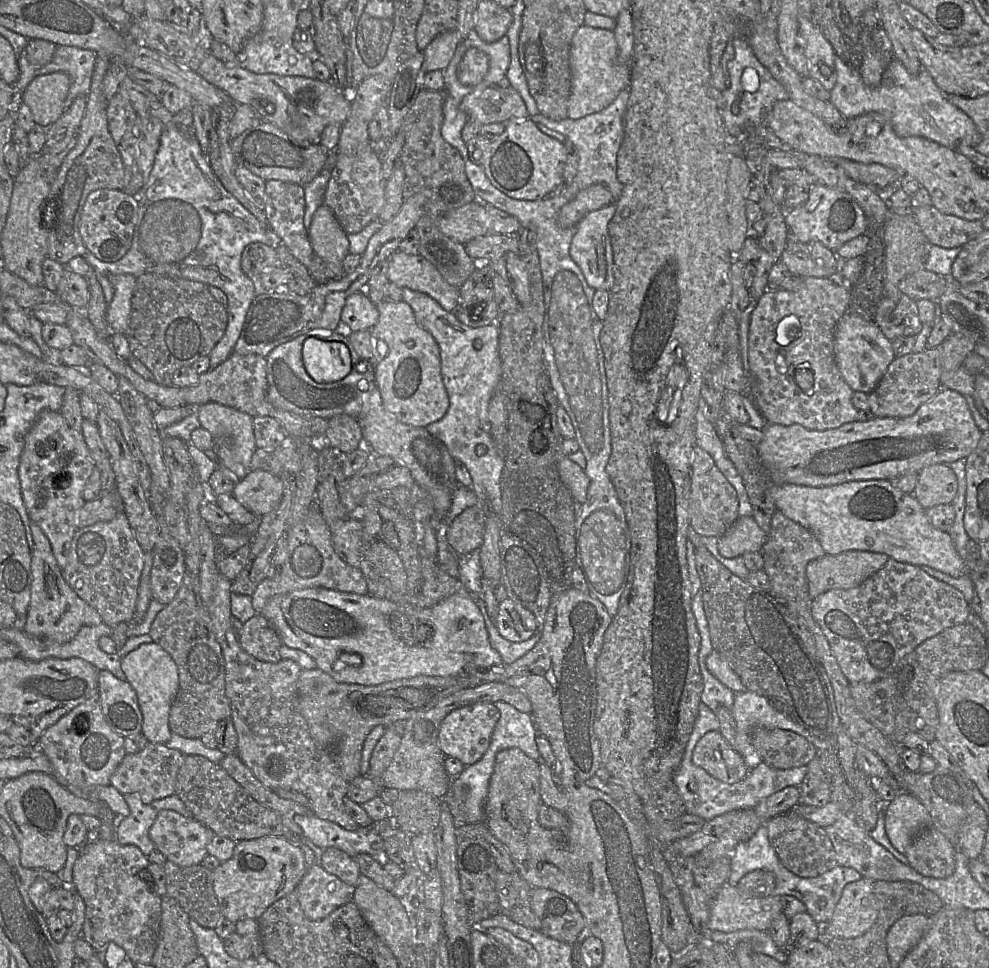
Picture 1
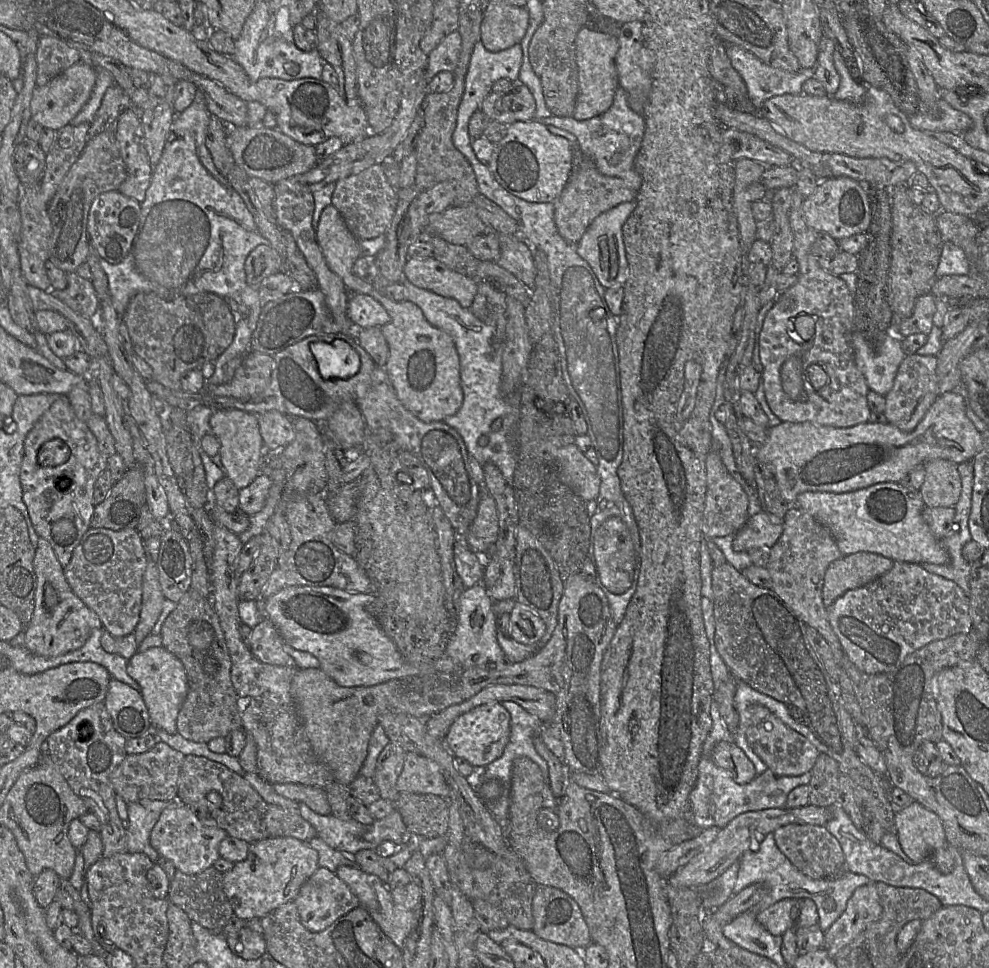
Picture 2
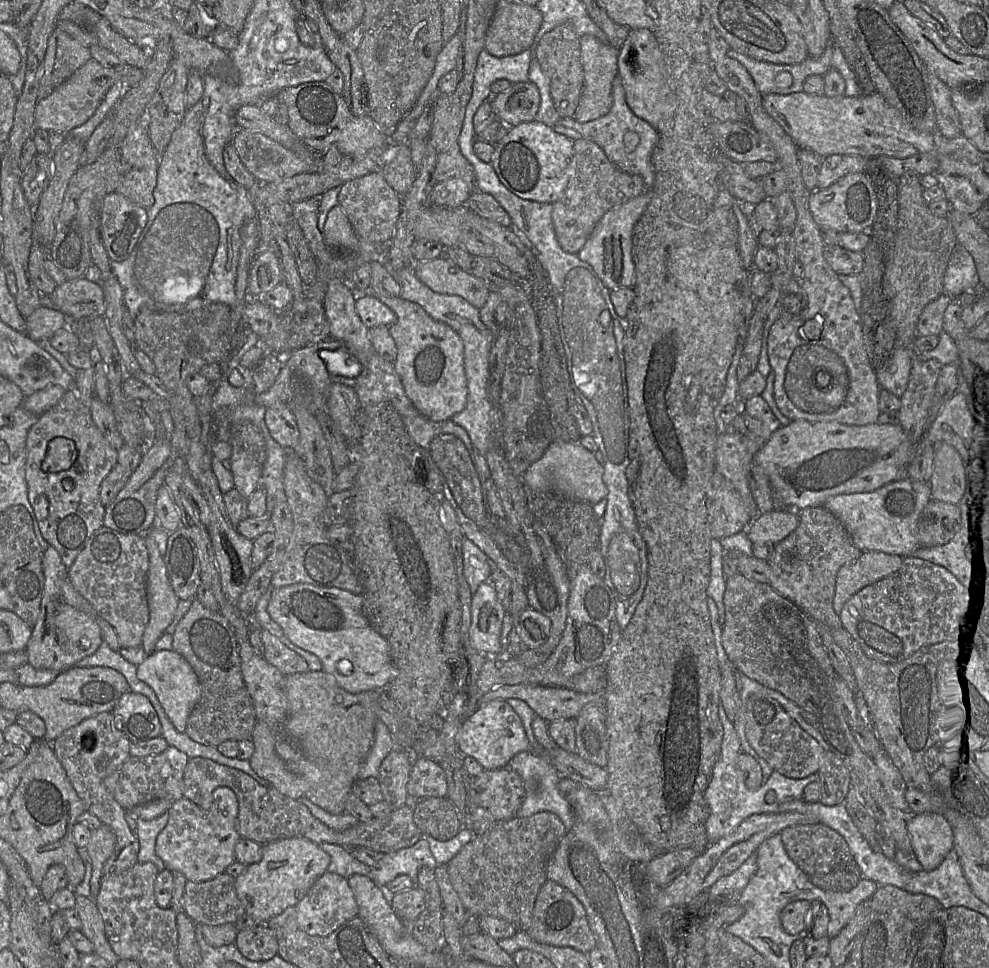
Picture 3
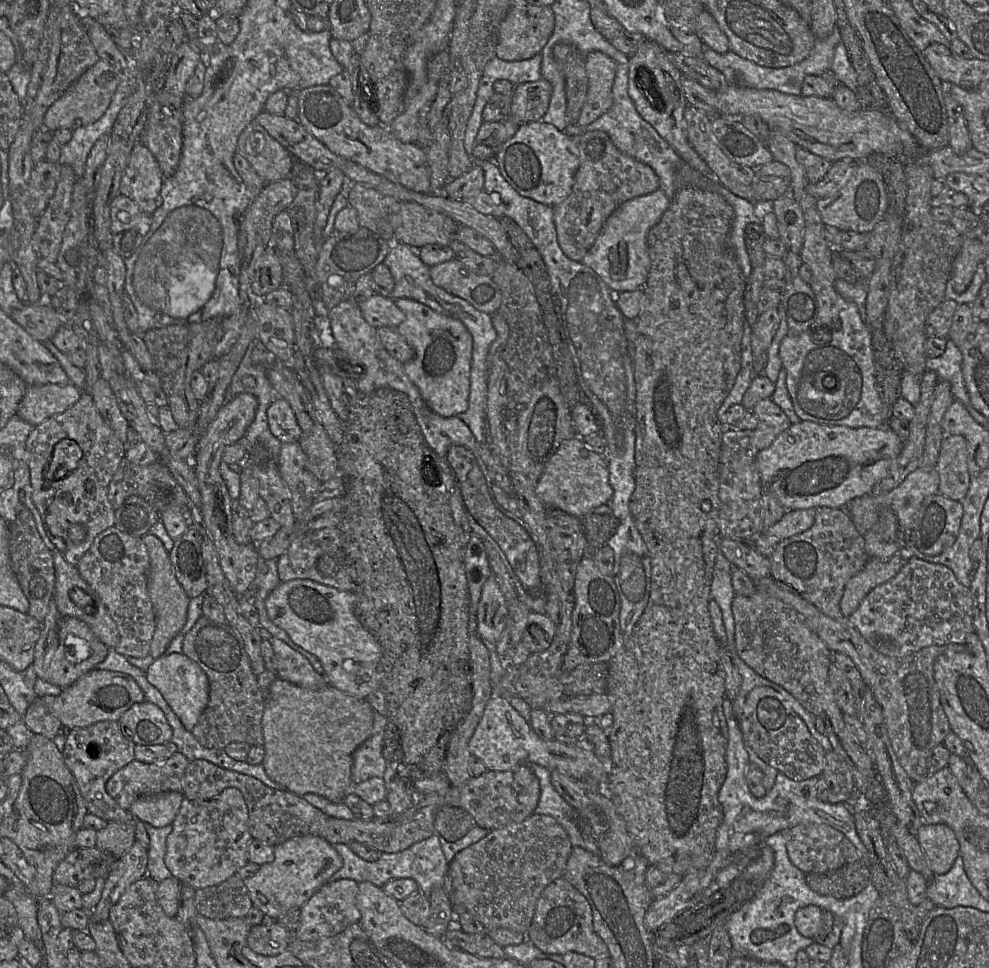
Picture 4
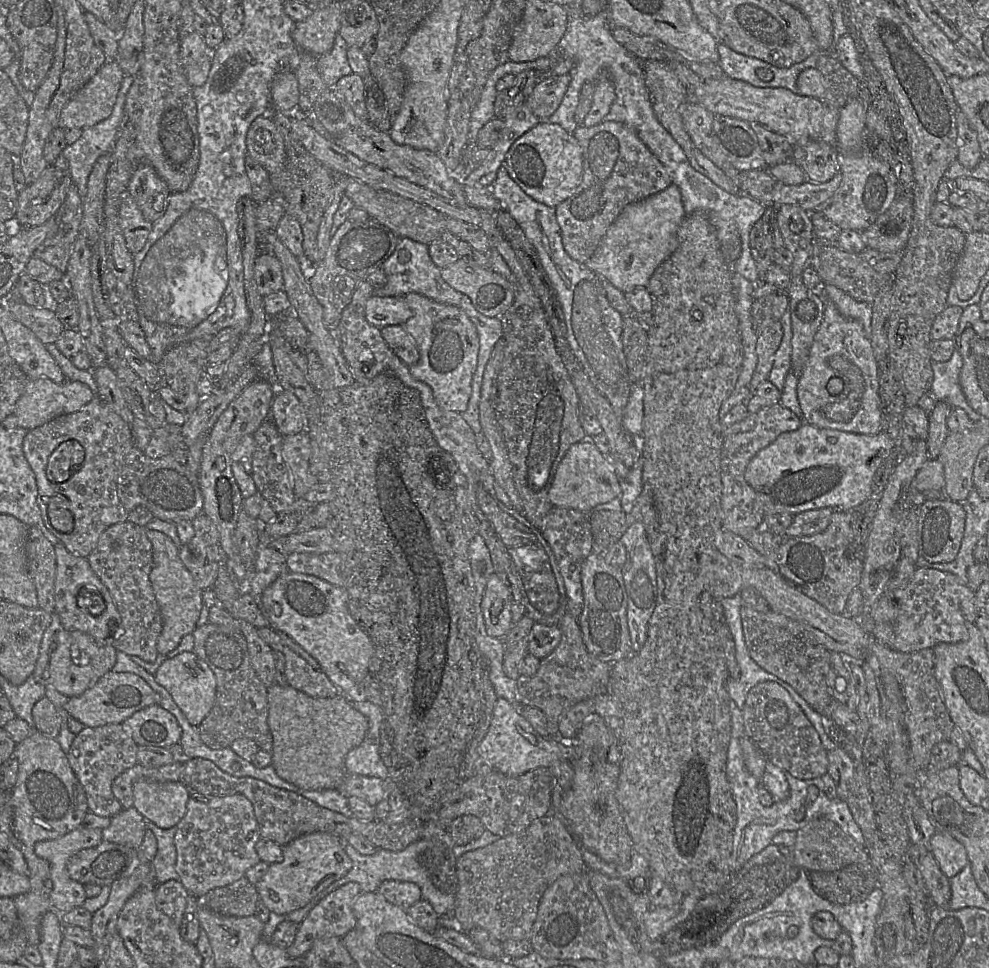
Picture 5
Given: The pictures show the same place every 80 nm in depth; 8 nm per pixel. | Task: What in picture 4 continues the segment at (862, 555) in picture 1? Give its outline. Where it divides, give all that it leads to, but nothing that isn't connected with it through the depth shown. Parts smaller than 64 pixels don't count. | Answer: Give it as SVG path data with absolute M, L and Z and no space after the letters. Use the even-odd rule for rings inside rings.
M899 555L888 560L868 559L864 568L845 585L840 601L843 617L848 618L873 588L896 576L904 562Z

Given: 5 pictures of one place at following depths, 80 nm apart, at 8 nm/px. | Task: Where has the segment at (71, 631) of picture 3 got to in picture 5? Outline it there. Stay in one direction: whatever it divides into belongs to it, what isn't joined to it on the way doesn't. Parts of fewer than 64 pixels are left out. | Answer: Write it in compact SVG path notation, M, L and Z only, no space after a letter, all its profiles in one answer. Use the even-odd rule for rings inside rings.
M53 612L51 623L43 634L32 676L43 686L53 686L69 698L79 696L112 671L116 663L116 653L117 650L112 645L99 645L83 632L66 630L60 617Z

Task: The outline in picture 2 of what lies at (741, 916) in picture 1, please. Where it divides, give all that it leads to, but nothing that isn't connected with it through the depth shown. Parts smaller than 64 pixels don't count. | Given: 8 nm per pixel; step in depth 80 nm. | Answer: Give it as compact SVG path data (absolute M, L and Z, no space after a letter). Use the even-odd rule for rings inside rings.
M781 900L757 914L757 921L772 935L782 936L788 929L795 929L799 915L799 901Z

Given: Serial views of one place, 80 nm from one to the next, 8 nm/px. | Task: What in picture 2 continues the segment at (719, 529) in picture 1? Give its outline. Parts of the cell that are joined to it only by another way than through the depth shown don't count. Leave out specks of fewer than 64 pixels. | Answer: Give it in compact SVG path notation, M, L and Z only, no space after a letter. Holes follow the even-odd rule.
M716 450L706 457L706 496L702 519L702 533L705 538L726 537L740 530L747 520L748 498L740 484L731 476Z

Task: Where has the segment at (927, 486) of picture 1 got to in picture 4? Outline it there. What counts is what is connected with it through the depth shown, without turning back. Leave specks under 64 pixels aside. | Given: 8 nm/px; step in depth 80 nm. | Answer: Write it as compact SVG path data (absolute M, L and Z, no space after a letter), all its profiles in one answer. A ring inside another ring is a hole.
M946 435L935 468L939 474L938 493L961 502L970 486L968 444L962 435Z

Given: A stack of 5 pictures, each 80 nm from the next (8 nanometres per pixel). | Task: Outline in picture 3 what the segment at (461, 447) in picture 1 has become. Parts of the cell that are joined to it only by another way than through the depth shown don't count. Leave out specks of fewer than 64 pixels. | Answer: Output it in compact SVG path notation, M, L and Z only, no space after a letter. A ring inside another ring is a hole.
M413 257L405 268L393 272L394 279L400 285L399 297L420 305L435 321L450 326L462 339L464 346L464 369L467 380L467 402L465 408L453 415L451 420L464 428L473 444L481 455L487 454L490 448L496 446L494 424L494 407L489 397L489 354L494 341L494 333L481 321L479 309L471 305L464 298L457 295L448 295L434 292L422 283L415 273Z

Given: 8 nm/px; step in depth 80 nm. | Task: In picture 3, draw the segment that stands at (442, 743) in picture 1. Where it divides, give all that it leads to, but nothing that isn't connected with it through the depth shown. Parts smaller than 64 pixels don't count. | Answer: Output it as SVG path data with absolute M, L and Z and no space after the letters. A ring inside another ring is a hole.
M491 700L471 712L461 724L457 746L463 755L477 760L484 770L505 768L516 754L532 749L521 719L506 700Z

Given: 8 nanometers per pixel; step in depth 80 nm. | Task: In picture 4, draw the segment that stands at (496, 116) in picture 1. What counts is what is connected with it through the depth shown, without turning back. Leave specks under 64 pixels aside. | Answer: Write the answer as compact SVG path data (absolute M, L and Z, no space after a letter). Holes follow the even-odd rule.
M544 78L515 85L509 118L520 125L540 121L549 108L552 89Z

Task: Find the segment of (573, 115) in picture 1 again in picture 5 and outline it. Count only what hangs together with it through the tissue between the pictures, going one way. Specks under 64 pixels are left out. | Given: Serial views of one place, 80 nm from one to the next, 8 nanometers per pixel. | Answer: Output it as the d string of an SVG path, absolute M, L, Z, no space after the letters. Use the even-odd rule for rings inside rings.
M607 69L599 71L593 84L592 105L581 125L584 127L592 127L602 123L615 100L614 85Z

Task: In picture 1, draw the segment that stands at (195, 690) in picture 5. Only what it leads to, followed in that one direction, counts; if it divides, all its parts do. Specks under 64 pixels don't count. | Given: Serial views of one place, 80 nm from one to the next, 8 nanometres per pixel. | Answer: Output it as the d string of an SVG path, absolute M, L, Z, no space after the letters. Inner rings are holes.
M149 643L140 645L122 657L121 669L126 676L126 681L137 694L143 717L141 734L146 737L149 743L165 744L172 735L169 728L169 713L179 689L176 663L160 645Z

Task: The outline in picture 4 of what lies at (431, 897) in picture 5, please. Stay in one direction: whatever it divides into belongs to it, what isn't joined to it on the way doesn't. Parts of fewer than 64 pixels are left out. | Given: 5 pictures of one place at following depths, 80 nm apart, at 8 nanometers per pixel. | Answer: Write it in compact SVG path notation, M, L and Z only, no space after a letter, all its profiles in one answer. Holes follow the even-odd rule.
M436 835L413 844L411 847L396 853L381 853L378 860L369 862L356 855L348 844L338 843L333 847L342 858L342 867L331 877L330 881L353 879L357 883L370 882L382 887L387 882L400 879L413 879L427 898L433 889L443 887L445 876L448 875L449 862L443 853L441 843Z

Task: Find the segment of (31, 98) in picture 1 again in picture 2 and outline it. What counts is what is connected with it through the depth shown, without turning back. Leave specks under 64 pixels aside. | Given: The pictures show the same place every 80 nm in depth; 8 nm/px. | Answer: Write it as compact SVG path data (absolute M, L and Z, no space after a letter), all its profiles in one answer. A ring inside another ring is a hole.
M78 62L51 79L44 86L36 86L31 99L31 118L43 128L57 131L71 123L88 102L96 84L96 68L85 62Z

